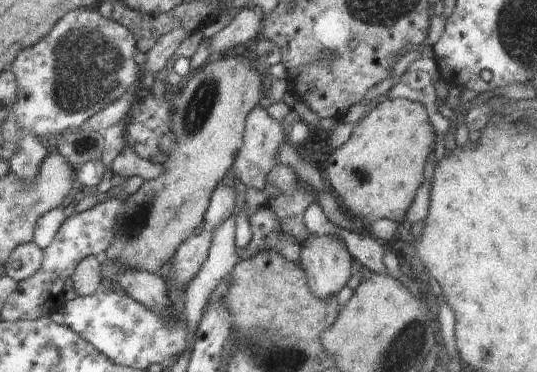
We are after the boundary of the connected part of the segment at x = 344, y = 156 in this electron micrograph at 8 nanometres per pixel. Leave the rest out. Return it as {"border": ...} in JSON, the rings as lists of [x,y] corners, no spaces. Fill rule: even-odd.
{"border":[[[406,98],[385,99],[371,108],[354,126],[351,138],[342,147],[334,149],[328,157],[326,171],[329,184],[333,186],[345,210],[359,218],[364,225],[381,218],[401,223],[417,190],[425,181],[423,168],[434,146],[434,129],[427,116],[427,109],[423,103]]]}

